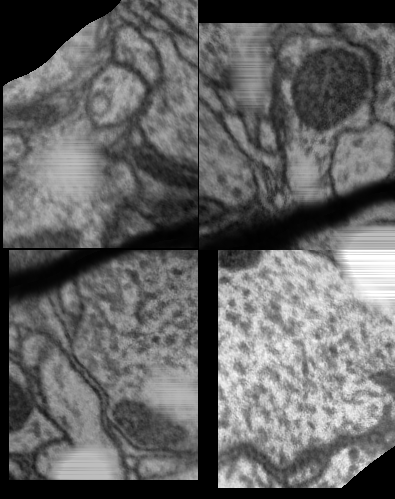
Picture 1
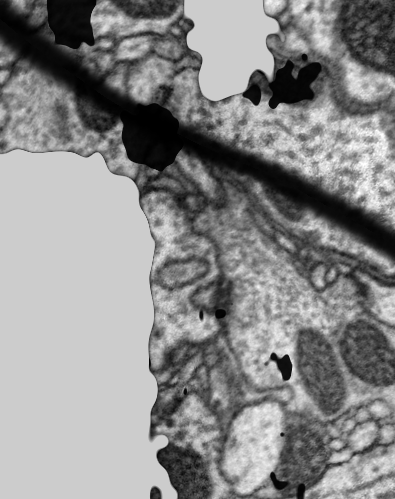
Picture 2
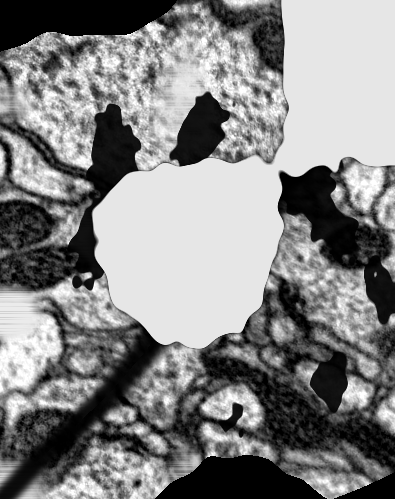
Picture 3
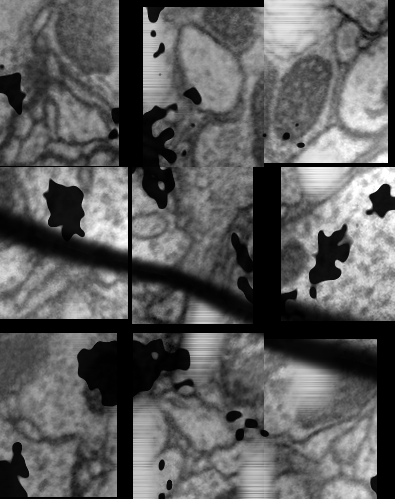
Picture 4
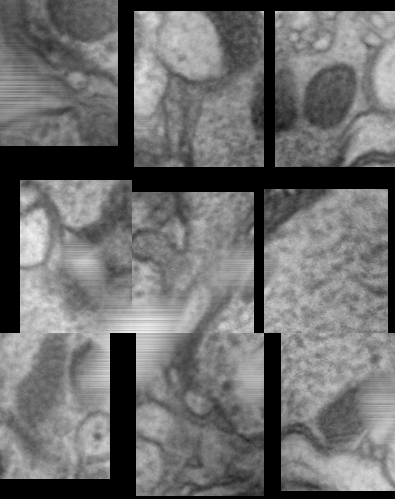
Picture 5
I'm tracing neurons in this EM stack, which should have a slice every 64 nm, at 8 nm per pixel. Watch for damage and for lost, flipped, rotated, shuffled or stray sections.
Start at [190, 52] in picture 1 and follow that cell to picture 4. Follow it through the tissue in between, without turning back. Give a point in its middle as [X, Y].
[36, 147]

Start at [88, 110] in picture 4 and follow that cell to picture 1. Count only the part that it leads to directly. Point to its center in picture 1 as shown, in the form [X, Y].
[267, 135]

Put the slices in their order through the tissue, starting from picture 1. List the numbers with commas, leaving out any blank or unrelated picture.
1, 5, 2, 3, 4

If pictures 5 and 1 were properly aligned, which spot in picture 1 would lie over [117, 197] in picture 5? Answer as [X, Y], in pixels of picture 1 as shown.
[207, 201]

